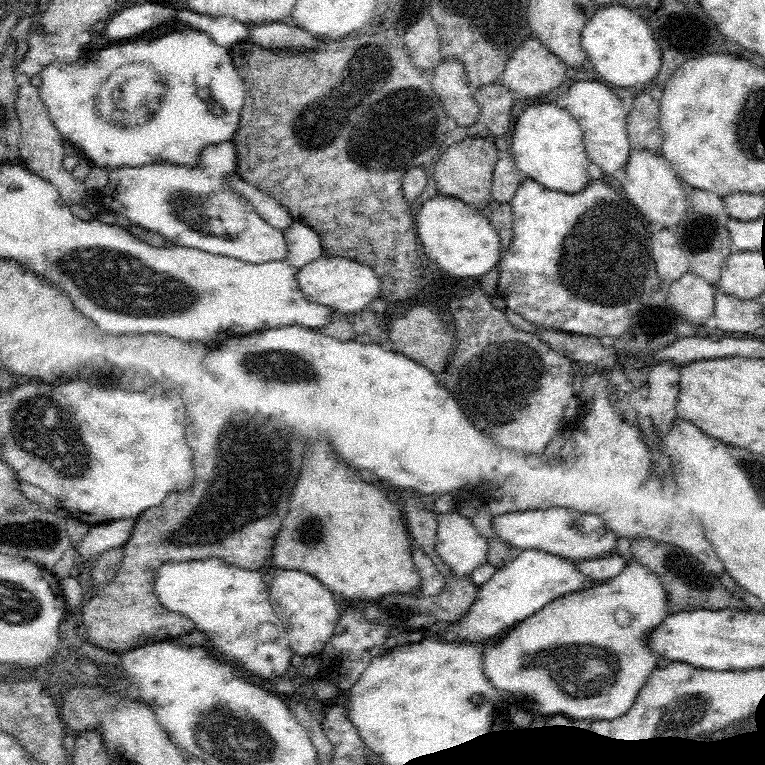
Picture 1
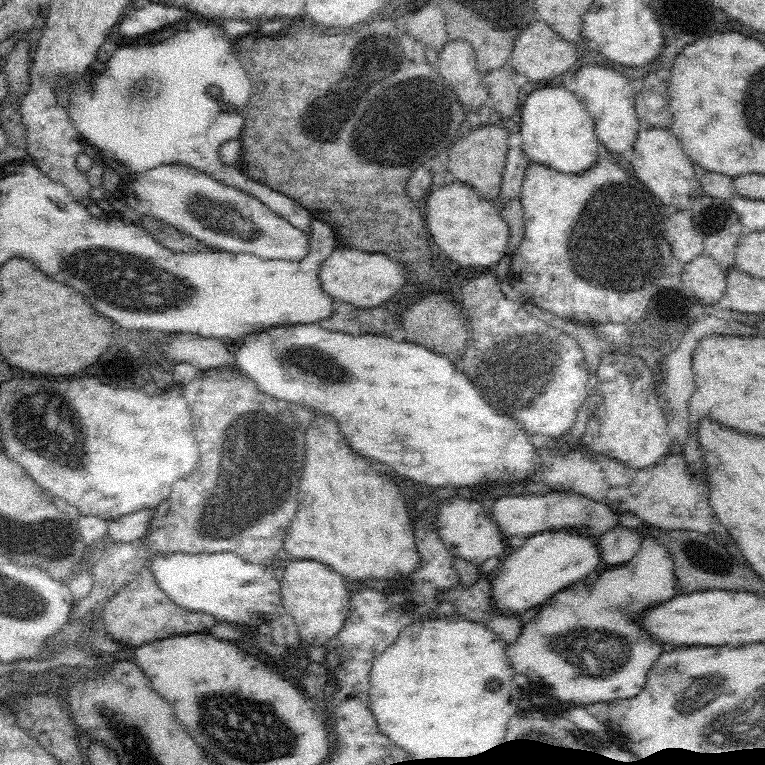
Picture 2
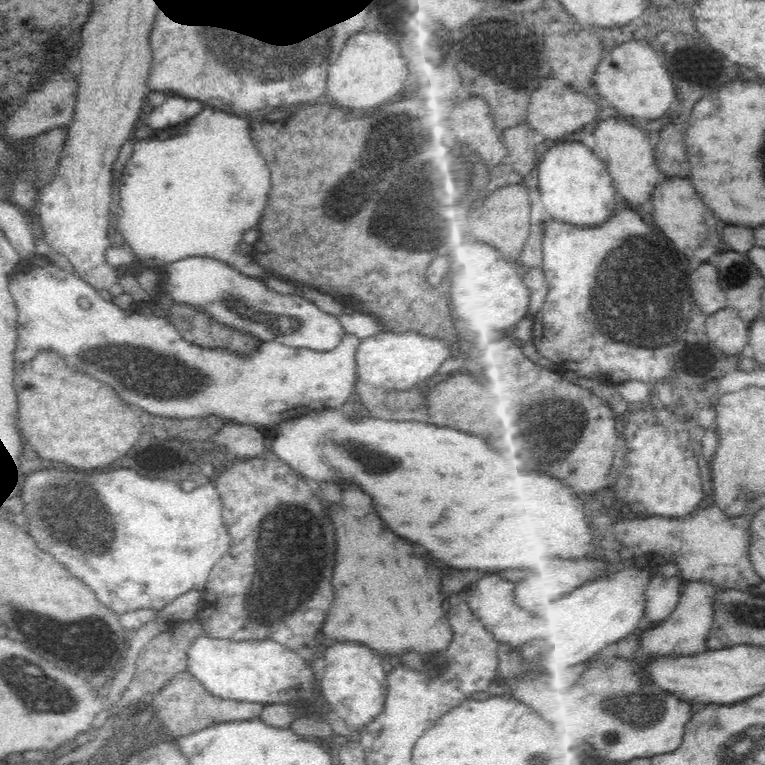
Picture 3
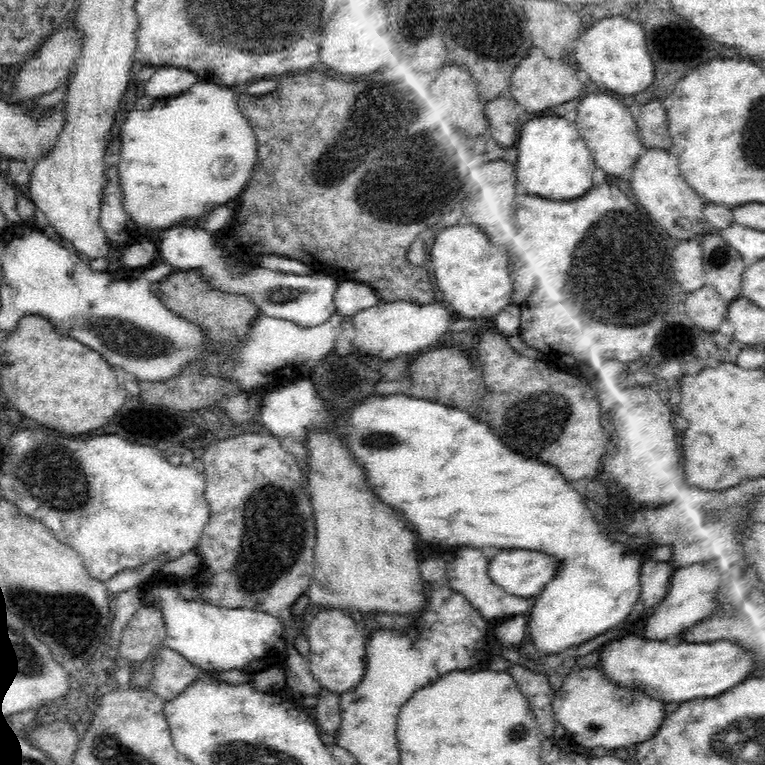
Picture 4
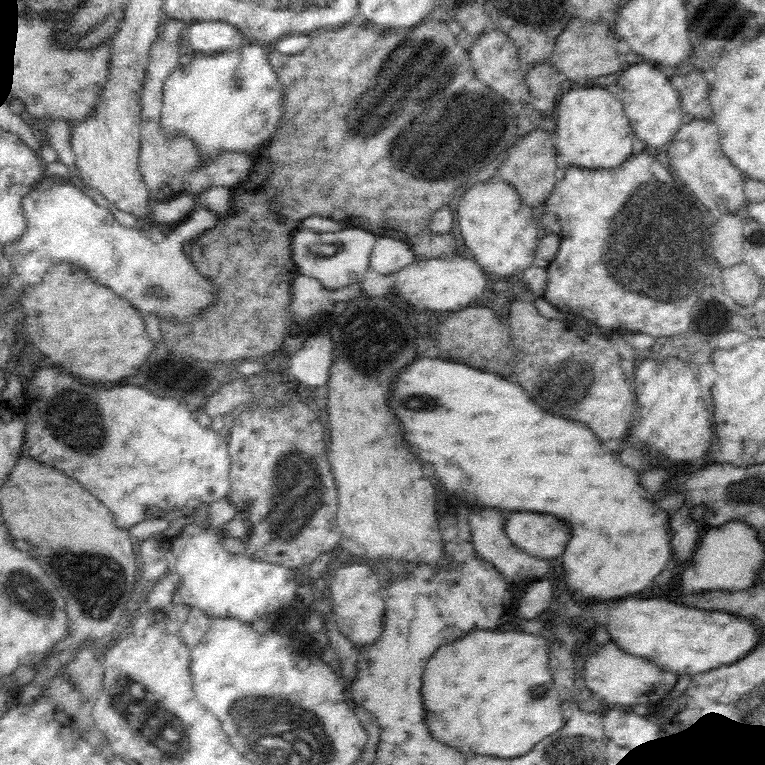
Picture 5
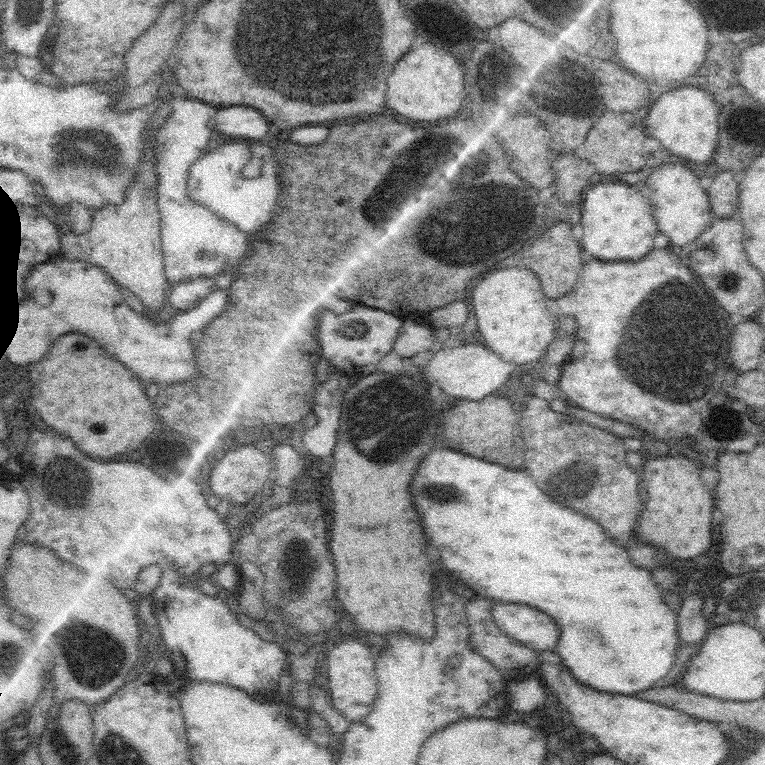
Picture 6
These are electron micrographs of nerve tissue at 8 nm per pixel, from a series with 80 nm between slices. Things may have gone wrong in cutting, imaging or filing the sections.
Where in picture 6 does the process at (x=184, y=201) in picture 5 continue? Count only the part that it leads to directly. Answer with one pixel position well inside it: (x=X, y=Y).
(x=185, y=296)

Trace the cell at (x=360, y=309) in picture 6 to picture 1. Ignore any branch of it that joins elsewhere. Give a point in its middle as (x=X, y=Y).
(x=193, y=207)

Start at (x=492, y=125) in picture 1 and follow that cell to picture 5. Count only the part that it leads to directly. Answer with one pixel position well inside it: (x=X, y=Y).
(x=543, y=79)

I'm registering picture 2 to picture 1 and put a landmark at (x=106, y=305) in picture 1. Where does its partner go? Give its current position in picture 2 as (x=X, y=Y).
(x=121, y=306)

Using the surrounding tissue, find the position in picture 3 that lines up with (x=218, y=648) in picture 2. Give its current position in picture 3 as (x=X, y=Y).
(x=260, y=738)

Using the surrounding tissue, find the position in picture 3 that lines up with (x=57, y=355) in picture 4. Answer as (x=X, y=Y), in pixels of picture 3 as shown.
(x=70, y=387)

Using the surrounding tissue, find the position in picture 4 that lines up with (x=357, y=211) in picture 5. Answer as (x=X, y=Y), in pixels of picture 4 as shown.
(x=325, y=254)

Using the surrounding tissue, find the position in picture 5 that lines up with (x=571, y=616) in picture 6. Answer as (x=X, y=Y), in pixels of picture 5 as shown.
(x=571, y=518)

